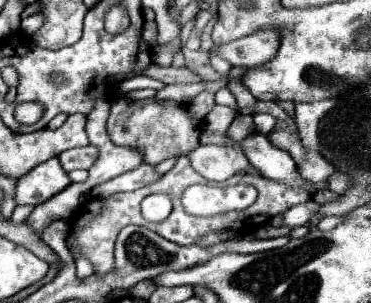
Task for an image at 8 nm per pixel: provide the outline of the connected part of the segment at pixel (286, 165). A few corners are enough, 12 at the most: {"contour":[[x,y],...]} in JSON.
{"contour":[[252,133],[238,143],[264,177],[304,185],[286,151]]}

